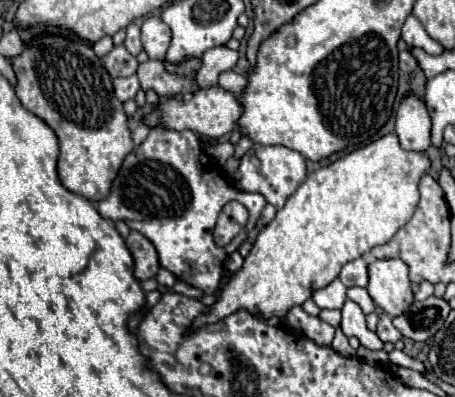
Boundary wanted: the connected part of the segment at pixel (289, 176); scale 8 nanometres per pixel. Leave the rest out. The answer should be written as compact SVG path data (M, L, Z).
M254 144L240 162L235 174L235 186L248 192L260 192L272 206L282 208L282 204L288 200L288 196L298 188L298 184L304 178L306 178L306 160L302 154L298 154L296 150L290 150L286 146L266 148L266 146Z

